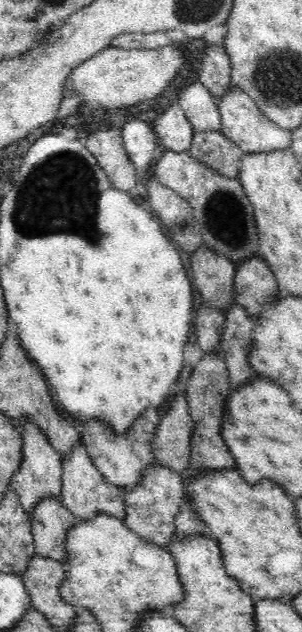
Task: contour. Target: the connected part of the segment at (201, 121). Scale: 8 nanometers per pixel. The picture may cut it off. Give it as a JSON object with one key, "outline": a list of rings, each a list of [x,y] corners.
{"outline":[[[197,80],[185,85],[185,89],[179,93],[177,104],[183,108],[195,130],[219,131],[221,129],[217,99]]]}

